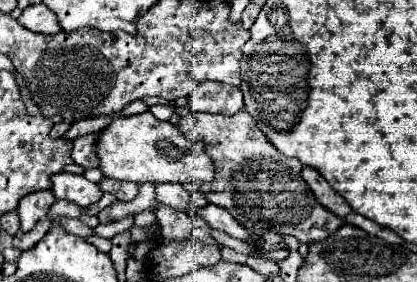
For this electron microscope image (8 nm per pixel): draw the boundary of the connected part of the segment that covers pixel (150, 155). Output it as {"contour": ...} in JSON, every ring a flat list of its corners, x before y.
{"contour":[[152,112,136,116,116,116,98,132,98,166,108,178,130,182,212,182,214,166,200,142,188,142,178,126,154,118]]}

